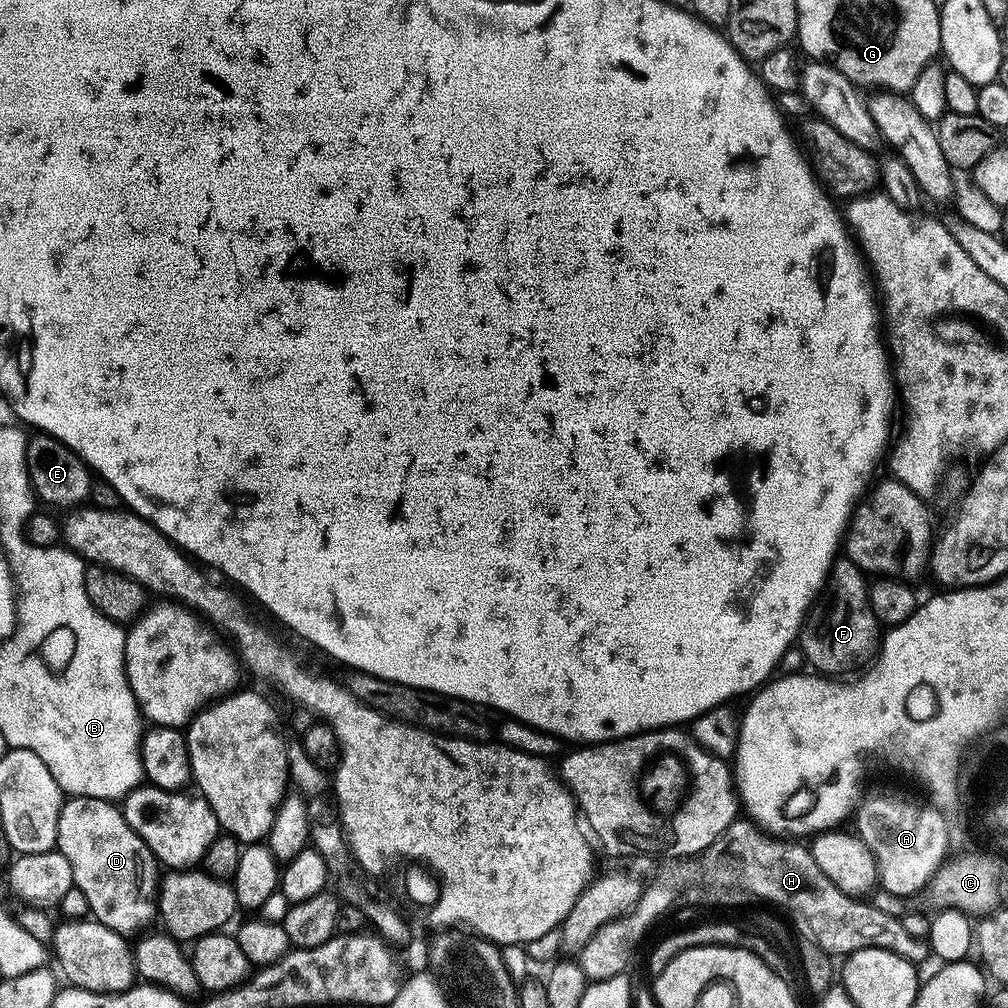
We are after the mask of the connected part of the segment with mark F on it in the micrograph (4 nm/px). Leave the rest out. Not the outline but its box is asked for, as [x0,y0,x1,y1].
[798,558,882,678]

